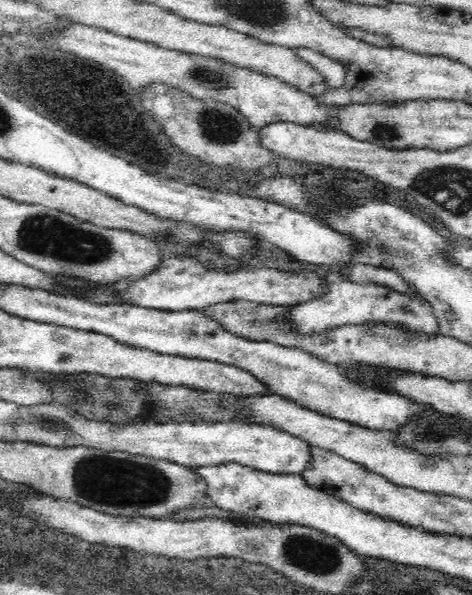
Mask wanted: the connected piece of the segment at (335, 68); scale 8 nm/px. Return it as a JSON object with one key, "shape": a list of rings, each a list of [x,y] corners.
{"shape":[[[295,47],[297,55],[309,62],[319,73],[325,76],[331,90],[343,87],[348,76],[348,65],[340,59],[333,59],[308,47]]]}

